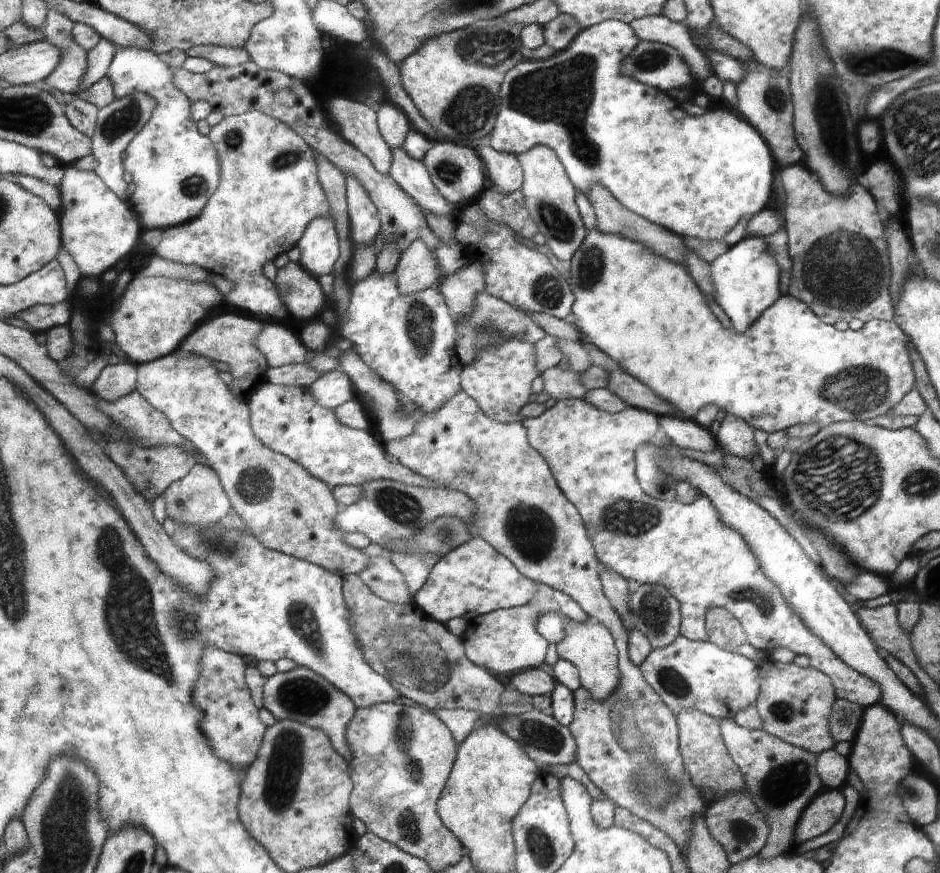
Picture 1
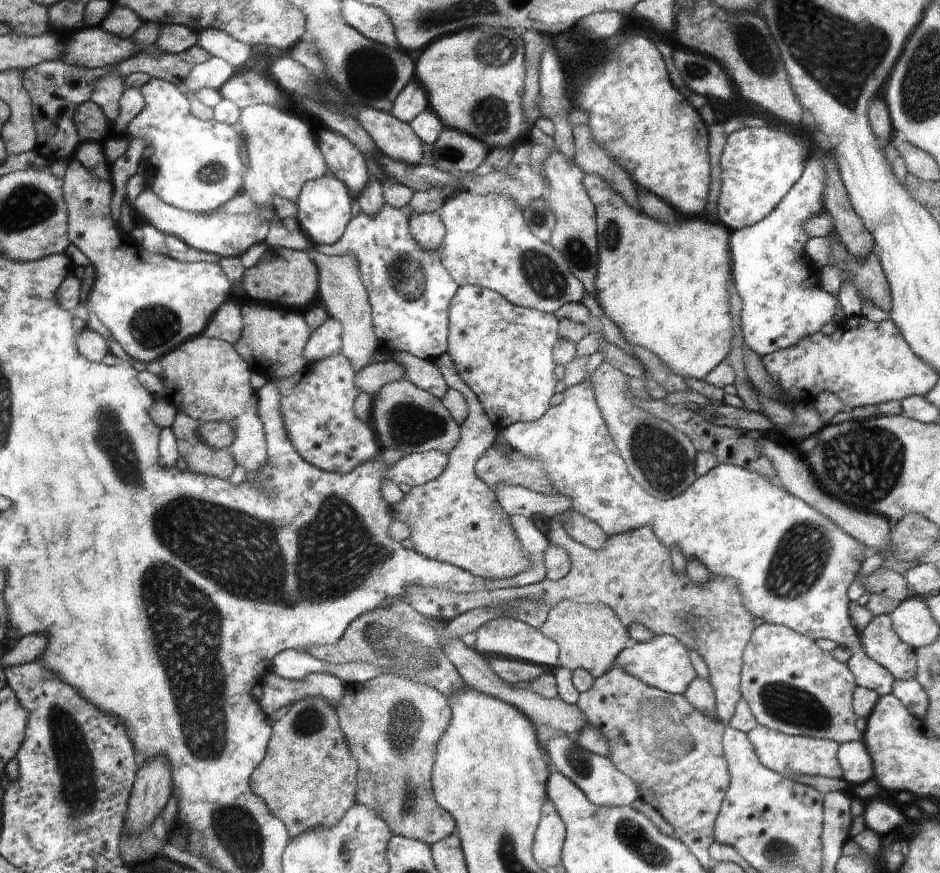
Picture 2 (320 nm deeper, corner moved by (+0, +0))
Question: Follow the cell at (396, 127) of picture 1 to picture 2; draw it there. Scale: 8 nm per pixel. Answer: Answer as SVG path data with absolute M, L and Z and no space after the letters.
M413 80L398 94L389 114L409 124L427 108L429 103L424 89L416 80Z

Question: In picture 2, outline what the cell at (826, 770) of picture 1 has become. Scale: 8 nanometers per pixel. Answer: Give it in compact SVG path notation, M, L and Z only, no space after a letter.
M862 740L850 741L839 746L838 760L842 769L841 778L848 784L860 786L872 779L872 758Z

